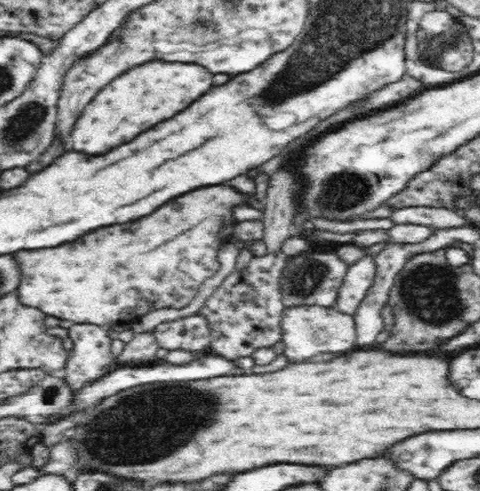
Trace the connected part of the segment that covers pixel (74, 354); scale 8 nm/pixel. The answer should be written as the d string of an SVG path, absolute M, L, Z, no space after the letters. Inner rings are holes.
M76 324L70 328L69 337L73 341L73 348L60 375L69 388L72 400L90 382L101 381L119 365L110 349L112 340L108 338L106 330L92 324Z

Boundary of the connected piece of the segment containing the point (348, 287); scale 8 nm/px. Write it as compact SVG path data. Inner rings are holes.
M370 255L349 265L333 306L335 310L352 315L370 288L375 270L376 265Z

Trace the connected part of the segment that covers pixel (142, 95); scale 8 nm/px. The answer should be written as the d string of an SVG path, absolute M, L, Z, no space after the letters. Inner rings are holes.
M148 62L146 66L138 66L138 70L130 70L130 74L109 84L100 89L72 125L68 148L74 146L72 150L76 152L96 156L130 142L134 136L146 132L162 120L172 118L198 96L206 94L212 88L212 74L190 64Z

